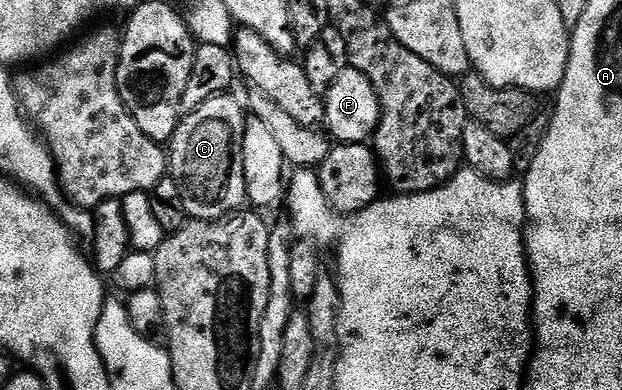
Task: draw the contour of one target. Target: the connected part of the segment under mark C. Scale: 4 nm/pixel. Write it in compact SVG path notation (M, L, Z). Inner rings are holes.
M232 94L209 95L191 110L193 112L189 116L187 113L176 125L166 164L172 181L178 186L185 213L193 220L216 220L237 211L246 200L242 170L246 112Z

